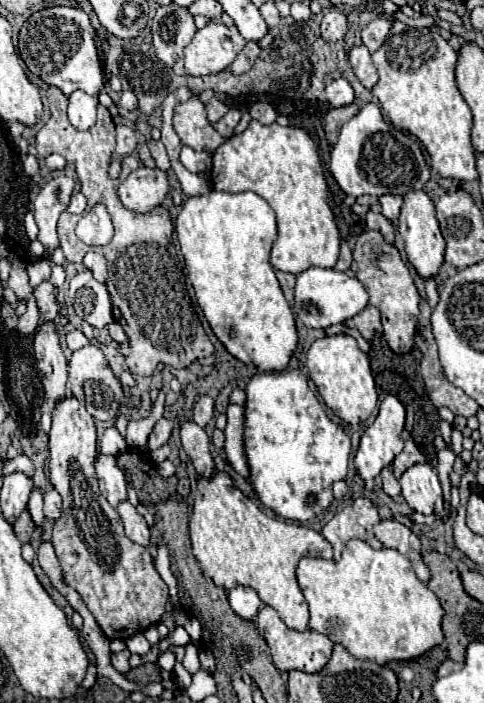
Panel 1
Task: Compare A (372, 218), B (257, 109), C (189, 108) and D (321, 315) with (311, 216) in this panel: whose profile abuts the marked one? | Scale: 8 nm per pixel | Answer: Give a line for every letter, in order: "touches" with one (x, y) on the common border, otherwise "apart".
A: apart
B: touches (262, 122)
C: touches (219, 146)
D: touches (315, 266)

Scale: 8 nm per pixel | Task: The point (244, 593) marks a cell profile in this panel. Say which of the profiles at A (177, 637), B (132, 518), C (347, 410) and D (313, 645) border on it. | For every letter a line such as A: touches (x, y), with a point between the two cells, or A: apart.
A: apart
B: apart
C: apart
D: touches (257, 611)

